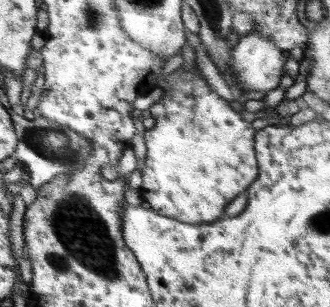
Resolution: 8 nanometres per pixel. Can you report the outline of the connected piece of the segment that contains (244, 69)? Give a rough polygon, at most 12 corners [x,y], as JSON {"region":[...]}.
{"region":[[251,31],[233,47],[230,70],[246,90],[281,82],[281,49]]}

